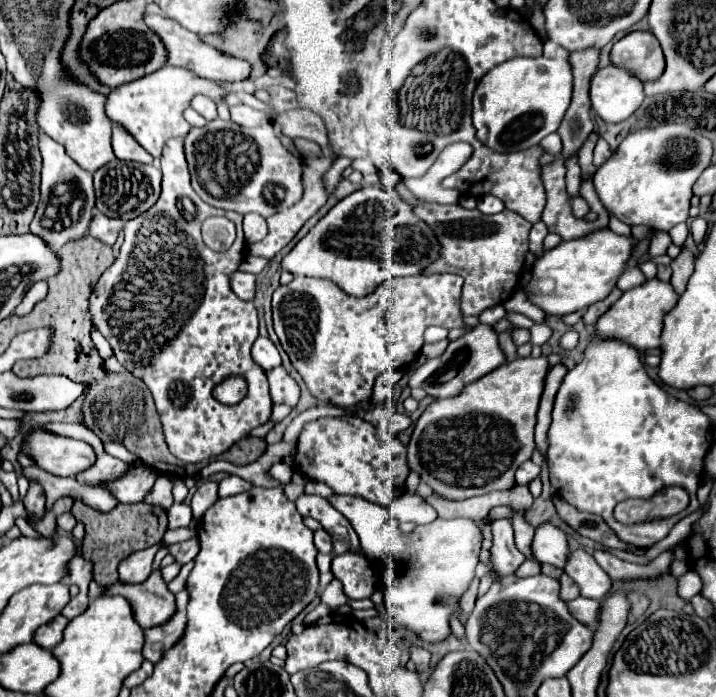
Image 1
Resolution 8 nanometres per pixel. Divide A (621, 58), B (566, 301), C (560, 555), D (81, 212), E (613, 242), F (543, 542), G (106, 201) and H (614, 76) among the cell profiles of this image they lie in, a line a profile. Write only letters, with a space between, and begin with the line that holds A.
A
B E
C F
D
G
H

